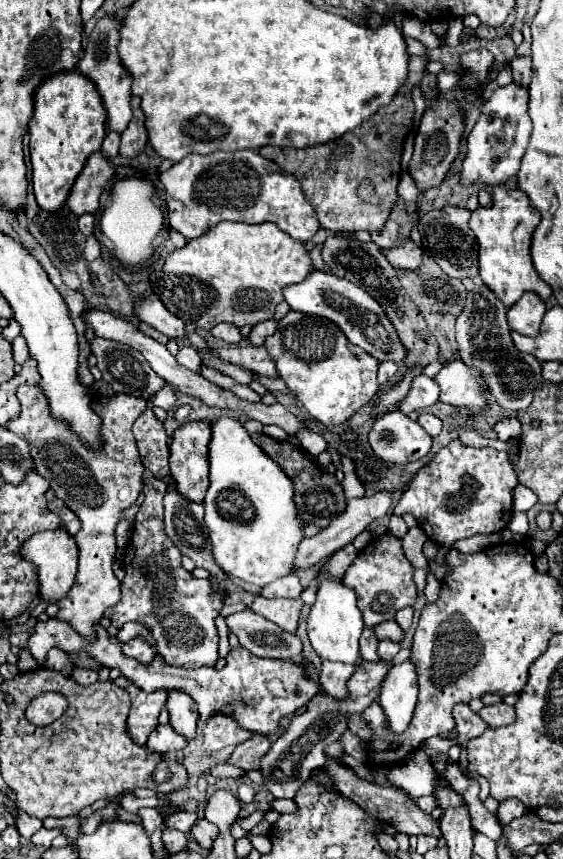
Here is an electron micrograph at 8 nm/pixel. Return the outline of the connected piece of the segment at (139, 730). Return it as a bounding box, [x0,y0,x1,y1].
[124,682,168,746]

